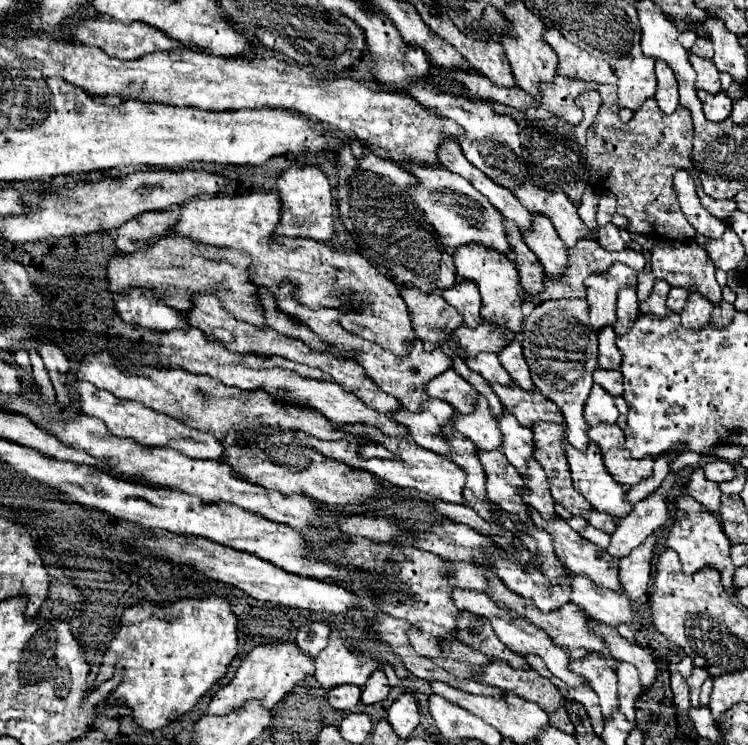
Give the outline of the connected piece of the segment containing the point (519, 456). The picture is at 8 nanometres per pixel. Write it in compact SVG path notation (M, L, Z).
M503 414L499 418L499 428L503 434L503 454L505 458L519 470L519 474L527 474L527 460L535 456L533 430L521 428L517 418L511 414Z

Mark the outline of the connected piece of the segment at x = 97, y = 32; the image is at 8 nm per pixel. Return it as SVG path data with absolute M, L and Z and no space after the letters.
M103 16L99 20L81 20L81 24L69 24L73 36L83 42L83 44L91 44L97 46L101 50L105 50L109 56L119 58L119 60L137 60L145 54L157 52L157 50L183 50L187 46L183 46L179 40L173 40L169 36L165 36L165 32L161 32L159 28L153 28L149 24L143 22L131 22L131 24L121 24L109 16Z

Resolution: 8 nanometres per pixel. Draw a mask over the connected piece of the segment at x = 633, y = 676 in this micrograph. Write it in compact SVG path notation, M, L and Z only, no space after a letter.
M617 662L615 666L619 676L619 710L627 716L629 722L635 722L635 702L643 694L637 670L627 662Z

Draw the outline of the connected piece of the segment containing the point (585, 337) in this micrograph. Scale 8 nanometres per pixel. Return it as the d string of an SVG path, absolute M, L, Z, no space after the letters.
M545 300L541 302L523 322L521 328L521 336L517 336L517 340L523 346L525 352L525 360L531 368L531 376L533 382L537 386L537 390L541 390L549 400L553 400L567 422L567 440L571 446L575 446L581 452L587 452L589 448L589 424L583 416L583 408L585 408L585 400L593 388L593 372L597 368L597 334L593 332L591 324L589 324L589 308L587 308L587 300Z

